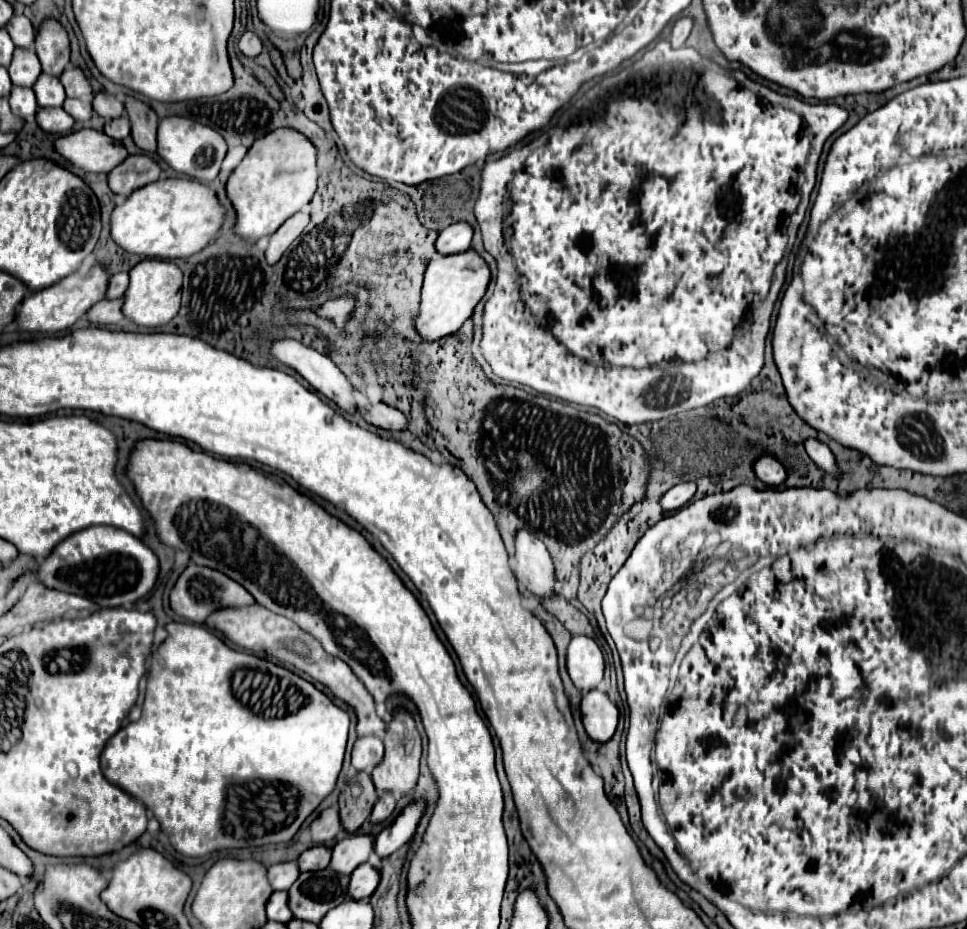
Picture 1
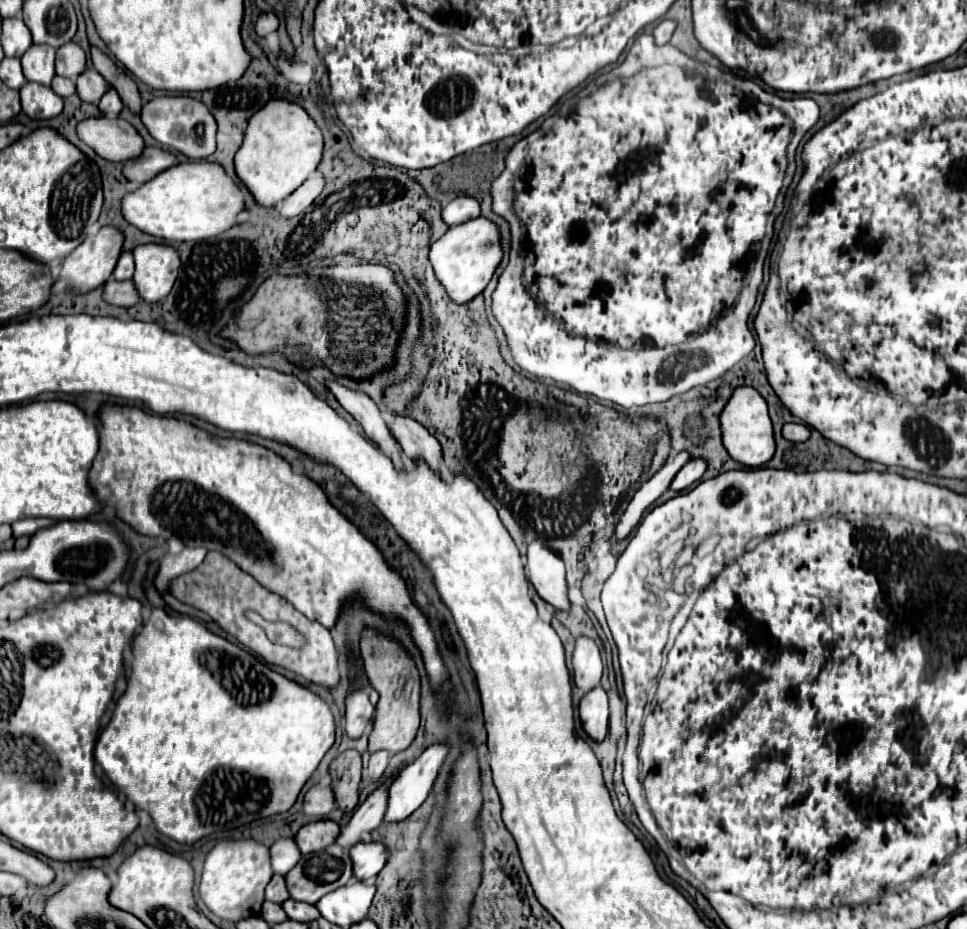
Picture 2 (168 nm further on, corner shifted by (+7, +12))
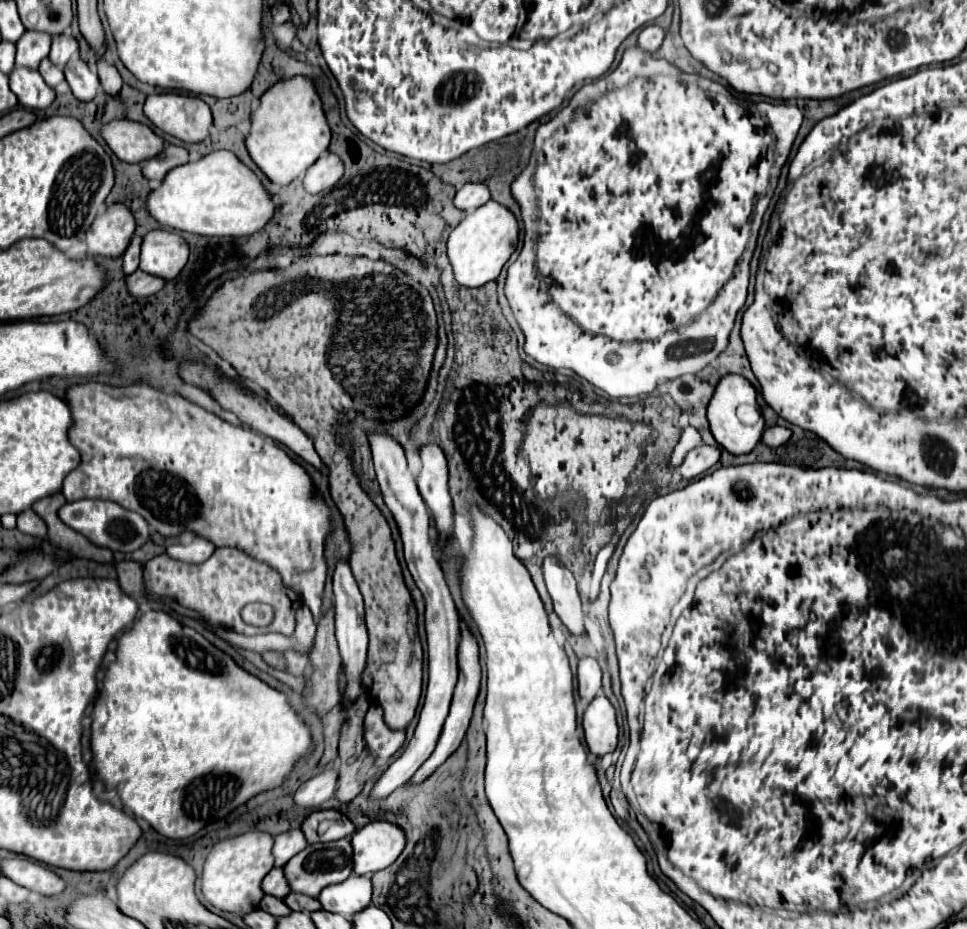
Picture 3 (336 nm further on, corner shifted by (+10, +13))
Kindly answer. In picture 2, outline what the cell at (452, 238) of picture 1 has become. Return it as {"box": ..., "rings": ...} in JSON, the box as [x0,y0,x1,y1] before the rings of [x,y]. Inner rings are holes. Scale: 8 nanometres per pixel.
{"box":[442,196,480,226],"rings":[[[458,196],[442,208],[442,218],[448,226],[456,226],[480,216],[480,202],[470,196]]]}

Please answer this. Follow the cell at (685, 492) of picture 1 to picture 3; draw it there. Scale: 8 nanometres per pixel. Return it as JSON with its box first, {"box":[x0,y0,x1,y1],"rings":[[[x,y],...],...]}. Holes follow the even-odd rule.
{"box":[679,445,719,481],"rings":[[[701,445],[695,447],[693,451],[687,453],[685,461],[679,467],[679,473],[685,481],[695,479],[699,475],[703,475],[707,469],[711,469],[717,461],[719,461],[719,449],[717,447],[709,447],[709,445]]]}

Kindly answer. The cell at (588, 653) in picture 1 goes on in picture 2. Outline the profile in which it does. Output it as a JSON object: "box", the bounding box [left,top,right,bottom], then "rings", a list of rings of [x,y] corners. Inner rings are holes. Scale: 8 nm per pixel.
{"box":[572,636,602,692],"rings":[[[582,636],[576,640],[572,666],[574,666],[574,682],[582,692],[590,692],[600,684],[602,678],[600,650],[590,638]]]}

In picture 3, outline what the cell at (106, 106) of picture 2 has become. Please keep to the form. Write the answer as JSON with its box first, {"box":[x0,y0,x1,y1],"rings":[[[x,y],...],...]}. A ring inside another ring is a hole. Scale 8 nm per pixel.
{"box":[97,57,123,97],"rings":[[[101,57],[97,63],[99,63],[99,81],[101,81],[103,91],[105,91],[107,95],[111,95],[111,97],[119,95],[123,81],[121,81],[117,69],[115,69],[111,63],[107,63],[105,57]]]}

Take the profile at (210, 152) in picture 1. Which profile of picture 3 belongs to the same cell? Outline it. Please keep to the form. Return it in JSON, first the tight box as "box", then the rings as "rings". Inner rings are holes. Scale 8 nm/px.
{"box":[143,93,211,143],"rings":[[[173,93],[149,95],[143,111],[157,129],[185,143],[201,143],[209,135],[211,111],[199,97]]]}

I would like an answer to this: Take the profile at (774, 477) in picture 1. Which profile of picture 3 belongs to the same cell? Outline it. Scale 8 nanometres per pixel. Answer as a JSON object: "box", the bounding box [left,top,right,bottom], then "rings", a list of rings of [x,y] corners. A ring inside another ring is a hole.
{"box":[707,375,765,455],"rings":[[[725,375],[719,381],[715,395],[707,407],[707,419],[709,419],[711,433],[713,433],[715,441],[733,455],[751,453],[761,443],[761,435],[765,431],[761,407],[757,405],[757,391],[741,375]]]}

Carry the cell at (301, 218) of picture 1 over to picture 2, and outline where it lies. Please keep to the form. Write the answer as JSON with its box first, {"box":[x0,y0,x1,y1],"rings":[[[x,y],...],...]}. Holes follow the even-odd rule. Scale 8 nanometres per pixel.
{"box":[280,172,326,218],"rings":[[[320,172],[310,176],[300,188],[296,188],[296,192],[292,192],[288,198],[284,198],[284,202],[280,204],[280,214],[284,218],[302,214],[320,196],[320,192],[324,190],[324,184],[326,184],[326,180]]]}

